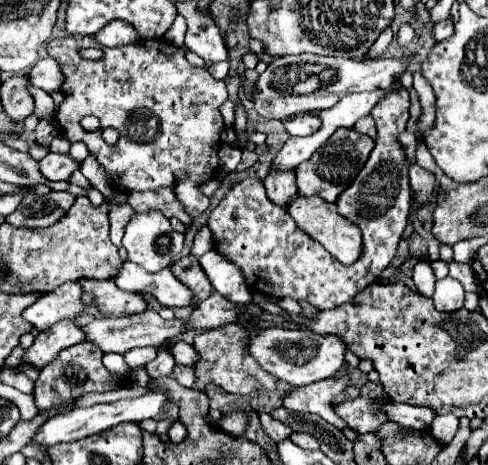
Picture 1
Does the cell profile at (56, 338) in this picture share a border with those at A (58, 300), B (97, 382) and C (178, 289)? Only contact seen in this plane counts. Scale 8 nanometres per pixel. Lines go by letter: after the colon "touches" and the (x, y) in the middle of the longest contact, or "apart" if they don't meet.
A: touches (56, 324)
B: touches (60, 353)
C: apart

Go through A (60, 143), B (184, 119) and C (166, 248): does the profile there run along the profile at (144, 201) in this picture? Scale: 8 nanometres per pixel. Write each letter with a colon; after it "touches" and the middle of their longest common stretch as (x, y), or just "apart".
A: apart
B: touches (173, 194)
C: touches (154, 210)

